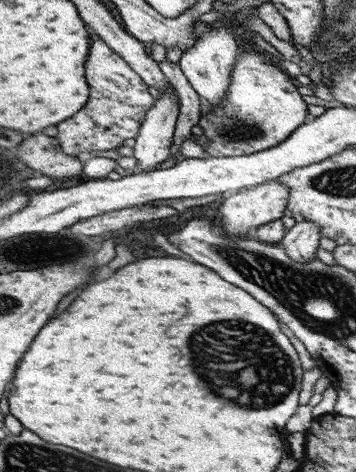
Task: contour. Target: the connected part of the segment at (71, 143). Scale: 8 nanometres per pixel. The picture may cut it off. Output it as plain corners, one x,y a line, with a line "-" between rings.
91,30
85,59
85,80
89,92
87,104
75,112
75,116
57,123
54,136
63,154
75,156
82,162
91,156
103,155
104,151
118,149
125,138
135,138
141,119
154,102
141,77

